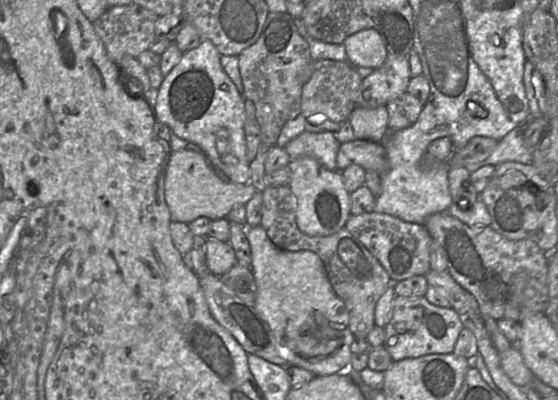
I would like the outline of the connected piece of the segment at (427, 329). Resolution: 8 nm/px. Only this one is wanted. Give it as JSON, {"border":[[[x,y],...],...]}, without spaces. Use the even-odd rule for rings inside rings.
{"border":[[[396,295],[393,301],[392,318],[384,326],[385,342],[383,346],[389,352],[393,362],[429,354],[450,354],[453,353],[463,328],[458,314],[451,307],[432,304],[425,295],[420,297]]]}

